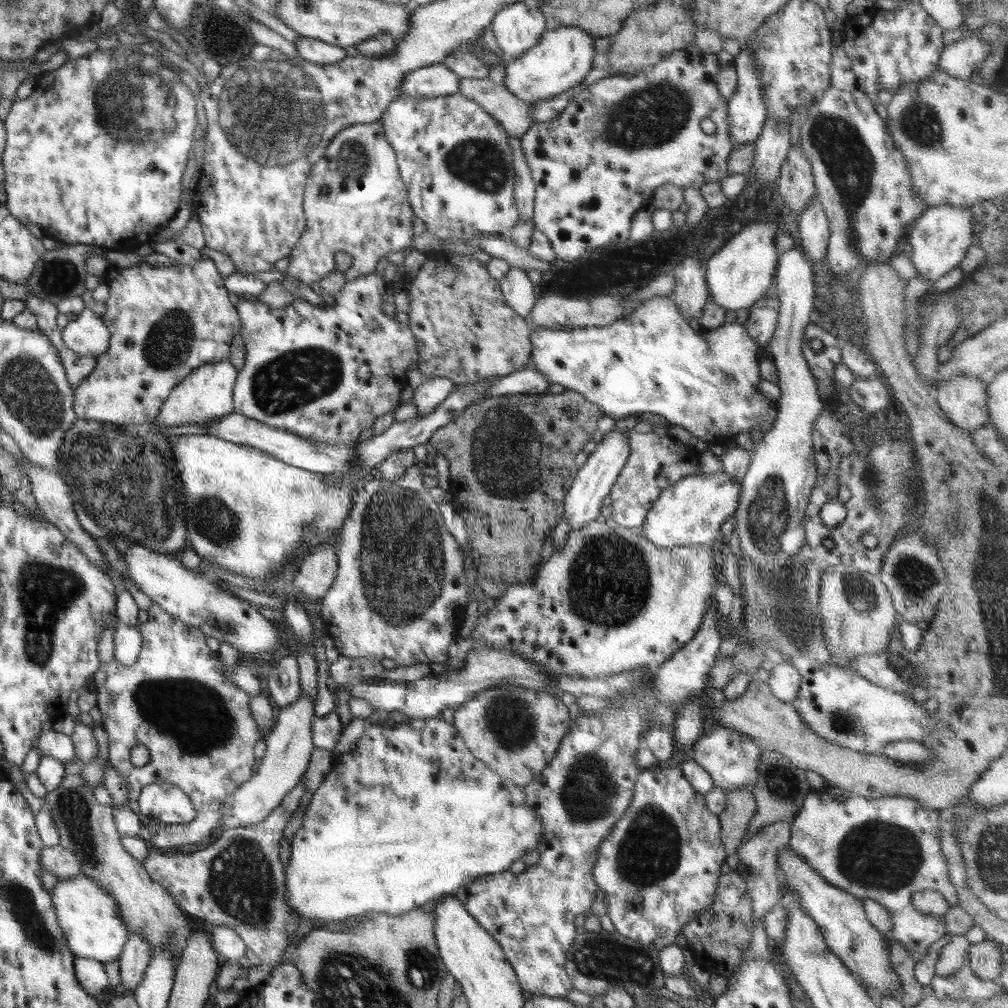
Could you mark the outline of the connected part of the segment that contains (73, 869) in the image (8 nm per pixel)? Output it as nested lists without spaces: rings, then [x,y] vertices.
[[[60,845],[44,848],[40,866],[42,870],[49,870],[60,880],[80,875],[80,861],[74,852]]]

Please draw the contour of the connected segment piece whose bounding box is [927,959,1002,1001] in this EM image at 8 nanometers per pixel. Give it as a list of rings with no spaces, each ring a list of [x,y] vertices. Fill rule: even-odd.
[[[969,959],[956,973],[934,975],[927,987],[936,997],[956,997],[958,999],[987,1000],[998,996],[1002,986],[996,981],[985,981],[974,974]]]

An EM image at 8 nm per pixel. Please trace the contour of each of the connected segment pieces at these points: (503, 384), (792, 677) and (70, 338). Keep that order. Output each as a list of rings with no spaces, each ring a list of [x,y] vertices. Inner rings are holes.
[[[529,366],[498,378],[496,384],[492,388],[488,388],[482,396],[483,398],[499,397],[500,395],[504,396],[504,394],[516,393],[542,395],[547,392],[550,386],[552,386],[552,381],[549,378],[543,376],[534,367]]]
[[[782,661],[769,671],[767,683],[778,700],[791,702],[800,690],[801,674],[794,664]]]
[[[88,306],[76,320],[62,328],[63,344],[72,352],[82,356],[100,356],[110,346],[111,334],[102,318]]]

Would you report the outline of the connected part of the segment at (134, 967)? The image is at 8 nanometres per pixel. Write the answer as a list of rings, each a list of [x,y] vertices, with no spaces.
[[[132,933],[119,957],[120,984],[124,984],[126,989],[135,990],[143,981],[151,955],[146,937]]]

